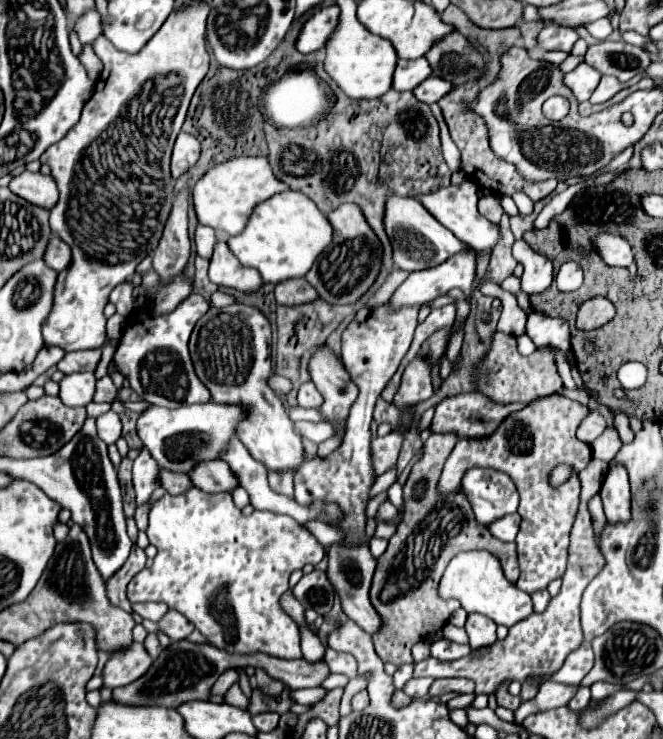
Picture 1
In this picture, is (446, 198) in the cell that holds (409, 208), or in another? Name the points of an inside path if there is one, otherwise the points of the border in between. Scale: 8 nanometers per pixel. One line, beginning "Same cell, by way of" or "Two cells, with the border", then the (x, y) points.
Two cells, with the border (414, 197), (422, 203), (422, 206), (426, 207), (426, 210), (434, 218), (438, 219), (442, 226), (445, 226), (460, 242), (467, 244), (467, 246)

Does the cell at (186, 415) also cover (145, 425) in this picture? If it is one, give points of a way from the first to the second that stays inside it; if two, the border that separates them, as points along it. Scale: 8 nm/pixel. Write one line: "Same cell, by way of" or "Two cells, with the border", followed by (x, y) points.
Same cell, by way of (166, 426)

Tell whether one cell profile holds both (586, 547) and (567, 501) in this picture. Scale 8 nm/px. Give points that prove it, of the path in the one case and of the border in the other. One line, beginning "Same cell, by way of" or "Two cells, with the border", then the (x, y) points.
Two cells, with the border (561, 578), (562, 574), (566, 571), (571, 540), (570, 532), (572, 531), (579, 508), (581, 490), (579, 473), (586, 469), (586, 467)

